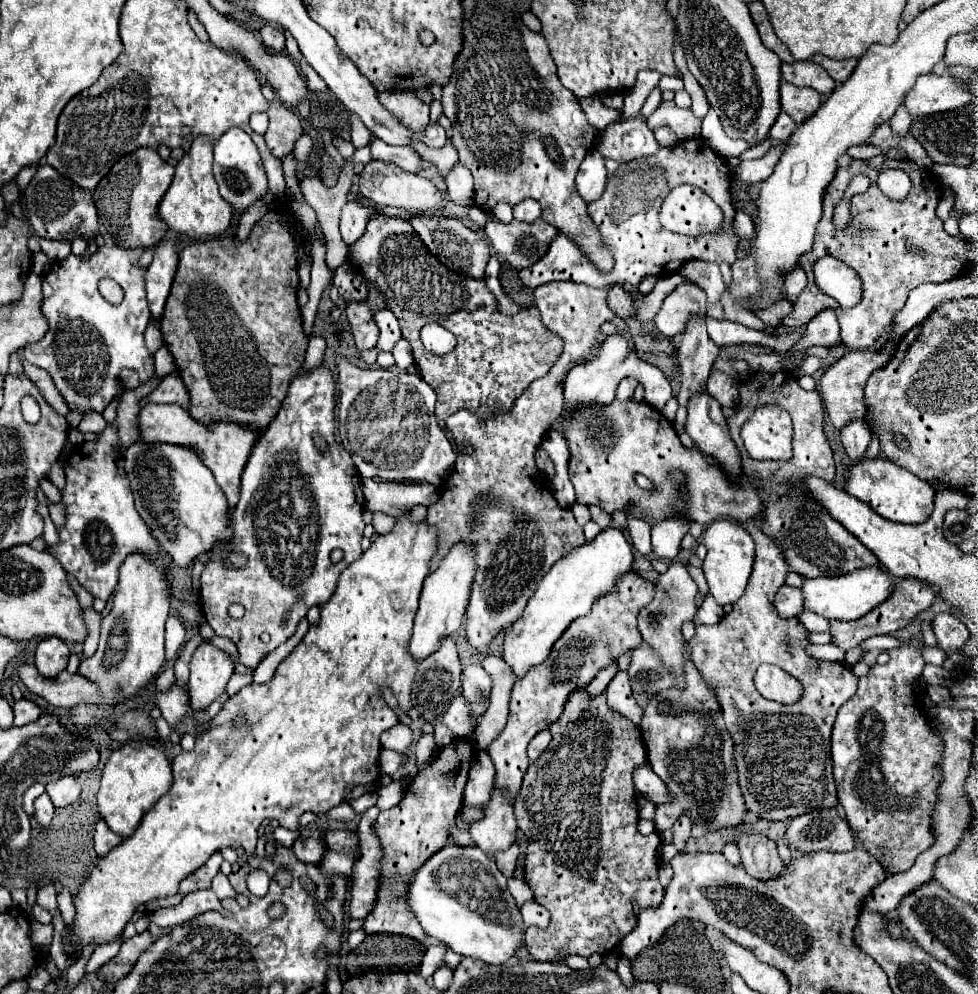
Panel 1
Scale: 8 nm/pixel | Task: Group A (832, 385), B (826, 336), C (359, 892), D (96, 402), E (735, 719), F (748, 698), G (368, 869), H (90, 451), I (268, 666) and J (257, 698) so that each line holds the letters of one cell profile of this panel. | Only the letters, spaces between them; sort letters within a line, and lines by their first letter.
A
B
C G
D
E F
H
I
J

